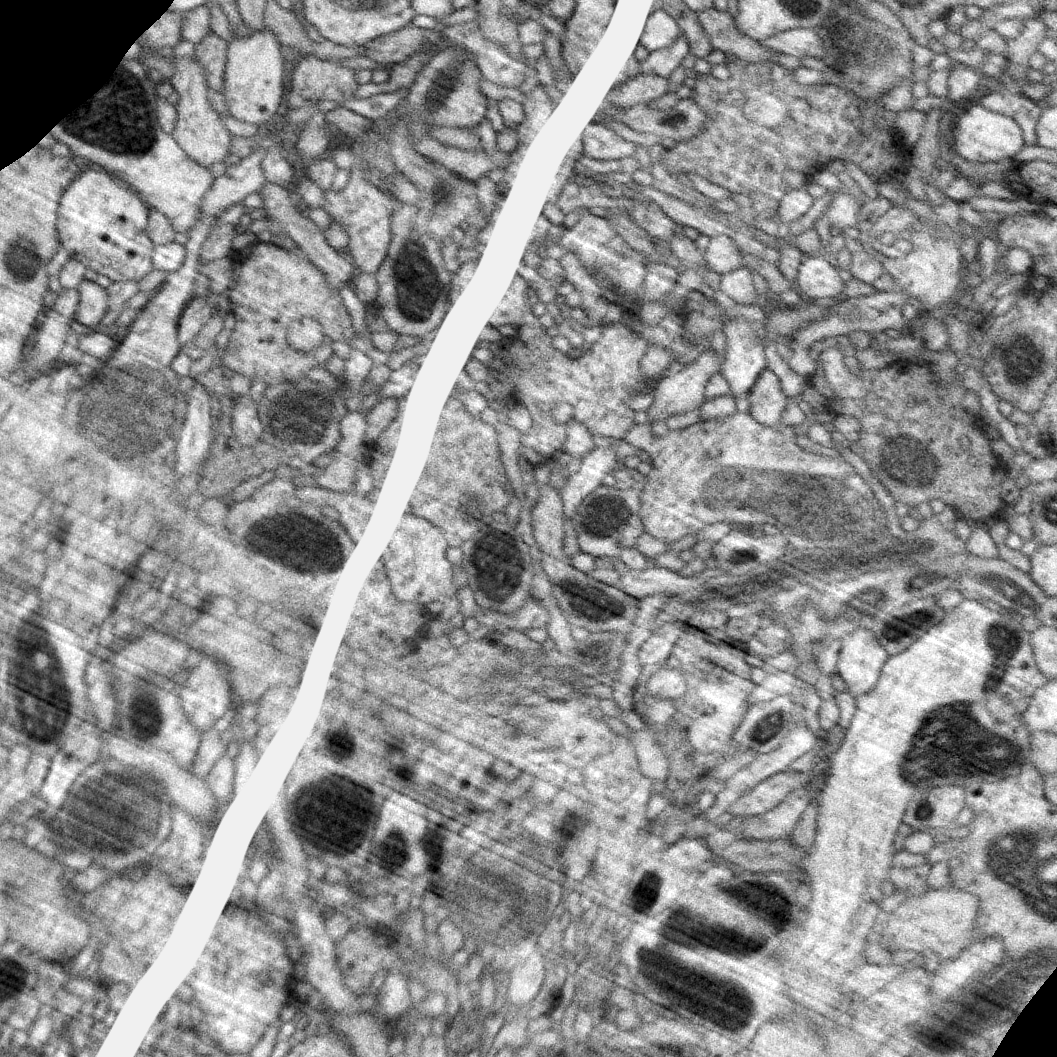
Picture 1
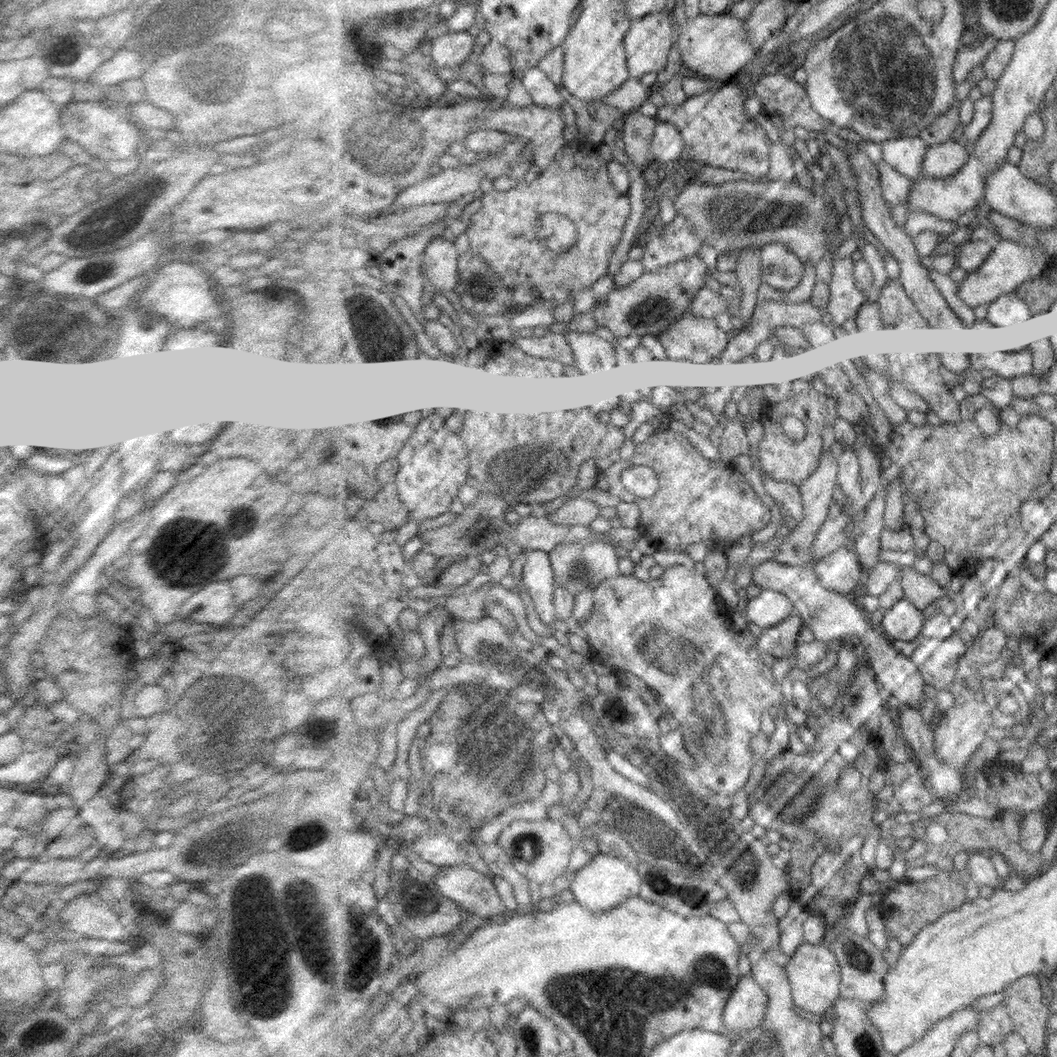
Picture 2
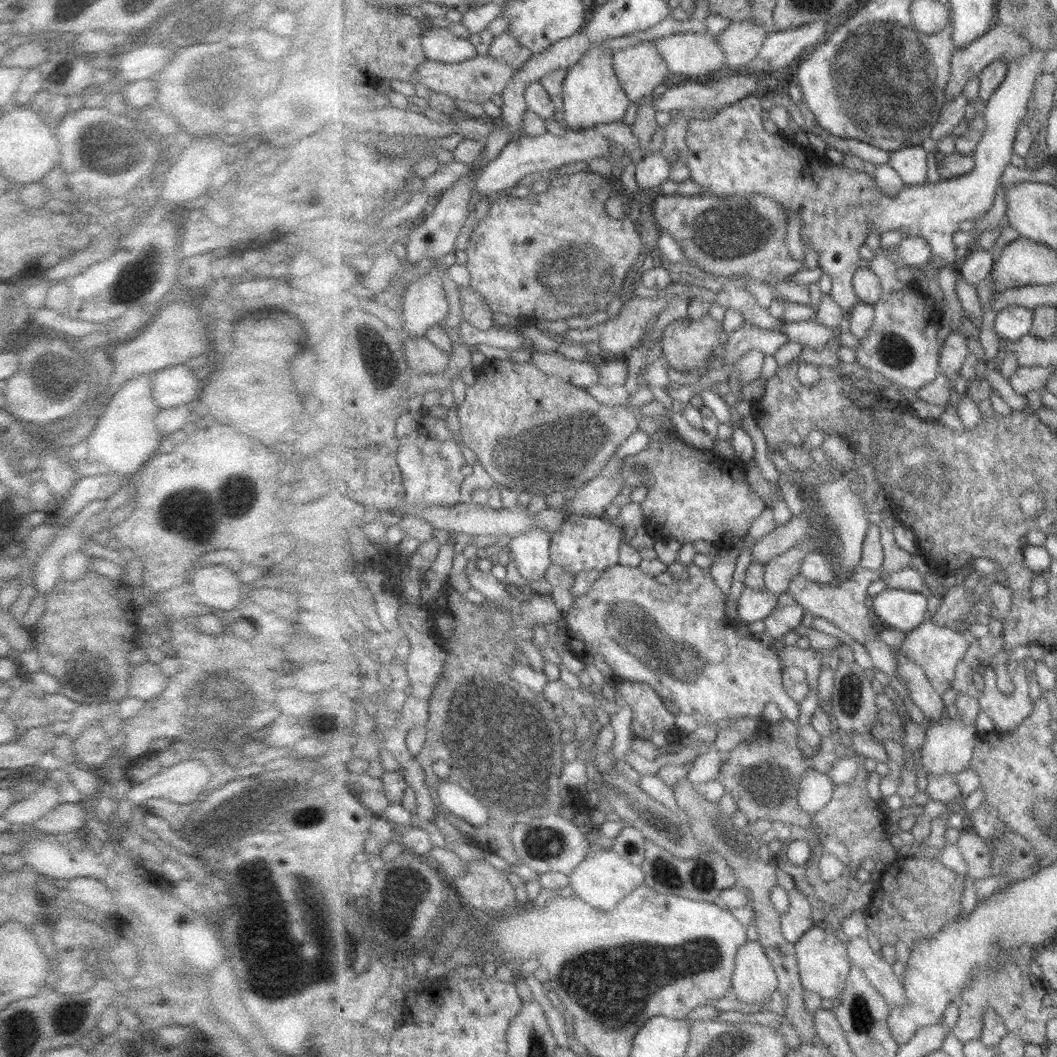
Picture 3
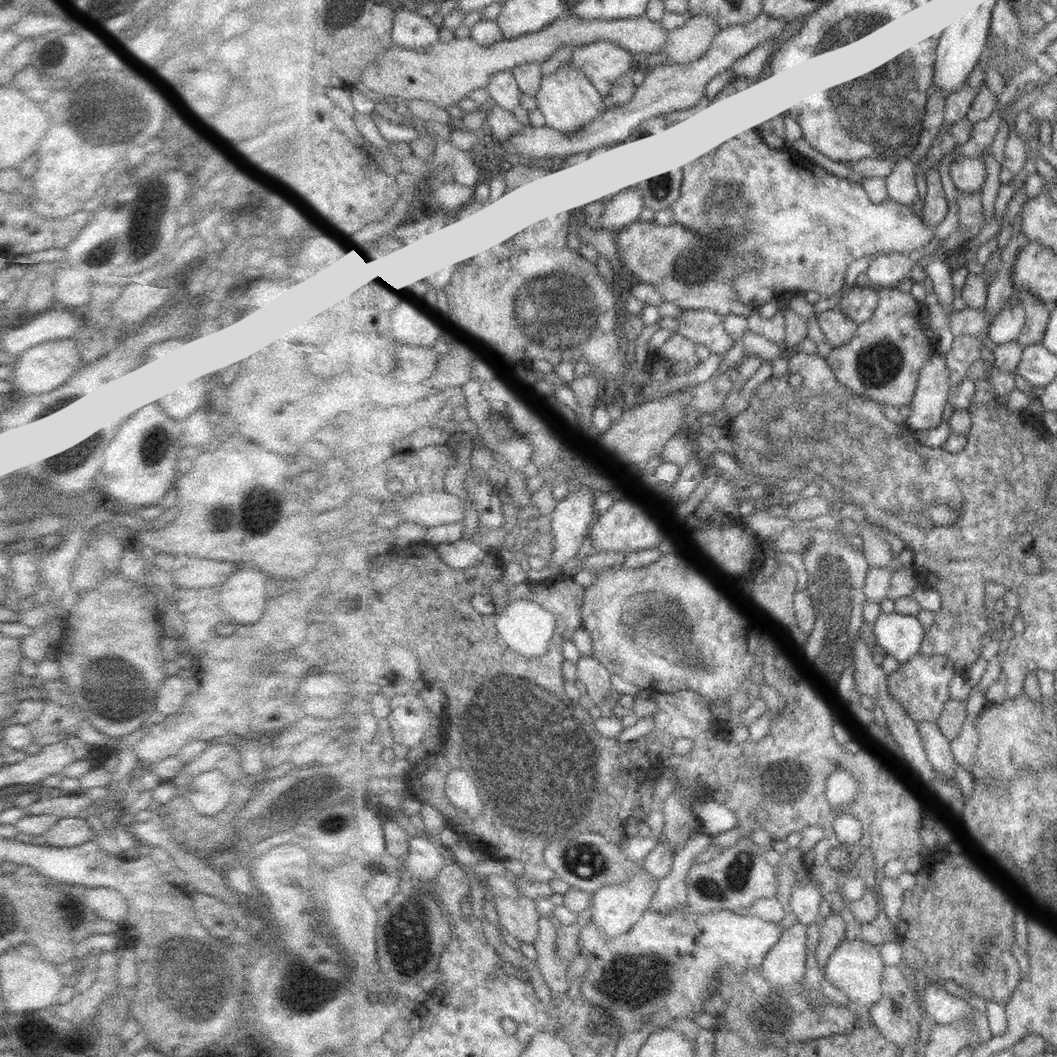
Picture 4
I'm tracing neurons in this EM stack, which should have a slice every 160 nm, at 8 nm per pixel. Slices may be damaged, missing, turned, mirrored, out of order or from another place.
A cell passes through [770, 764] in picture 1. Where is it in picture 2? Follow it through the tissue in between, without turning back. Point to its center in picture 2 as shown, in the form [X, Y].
[439, 850]

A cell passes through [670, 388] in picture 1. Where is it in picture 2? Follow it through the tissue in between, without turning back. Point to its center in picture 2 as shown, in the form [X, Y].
[829, 614]

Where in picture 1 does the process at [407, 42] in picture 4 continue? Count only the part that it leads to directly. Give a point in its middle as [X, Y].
[93, 305]

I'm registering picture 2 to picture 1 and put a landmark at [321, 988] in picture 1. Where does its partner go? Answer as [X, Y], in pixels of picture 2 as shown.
[33, 635]

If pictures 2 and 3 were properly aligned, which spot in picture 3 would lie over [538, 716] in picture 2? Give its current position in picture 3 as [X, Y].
[538, 713]

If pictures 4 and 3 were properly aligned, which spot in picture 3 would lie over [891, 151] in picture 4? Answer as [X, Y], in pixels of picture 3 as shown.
[898, 137]

